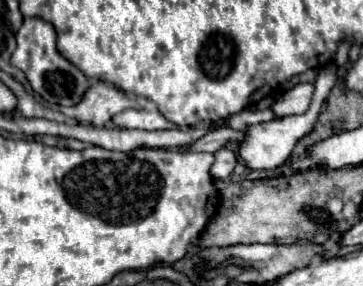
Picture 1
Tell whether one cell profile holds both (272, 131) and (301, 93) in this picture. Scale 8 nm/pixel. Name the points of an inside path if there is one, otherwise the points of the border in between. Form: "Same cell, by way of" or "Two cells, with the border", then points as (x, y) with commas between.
Two cells, with the border (278, 118), (285, 118), (286, 116), (304, 114), (304, 112), (307, 112), (311, 104), (311, 99), (315, 89), (313, 84)

